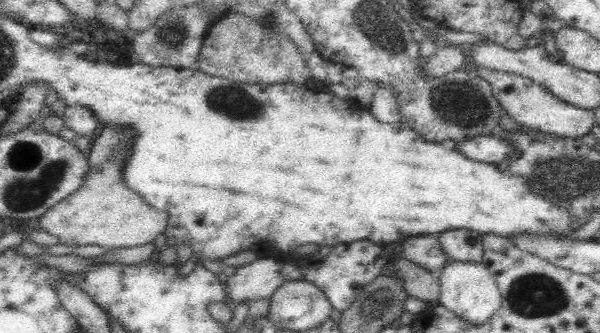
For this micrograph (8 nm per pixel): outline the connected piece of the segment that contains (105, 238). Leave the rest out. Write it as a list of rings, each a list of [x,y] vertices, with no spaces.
[[[106,127],[93,136],[88,157],[89,170],[84,183],[70,196],[56,203],[38,219],[39,230],[58,237],[58,243],[71,247],[99,245],[116,249],[154,243],[167,227],[168,215],[148,206],[124,184],[122,166],[132,154],[134,137],[128,131]]]

